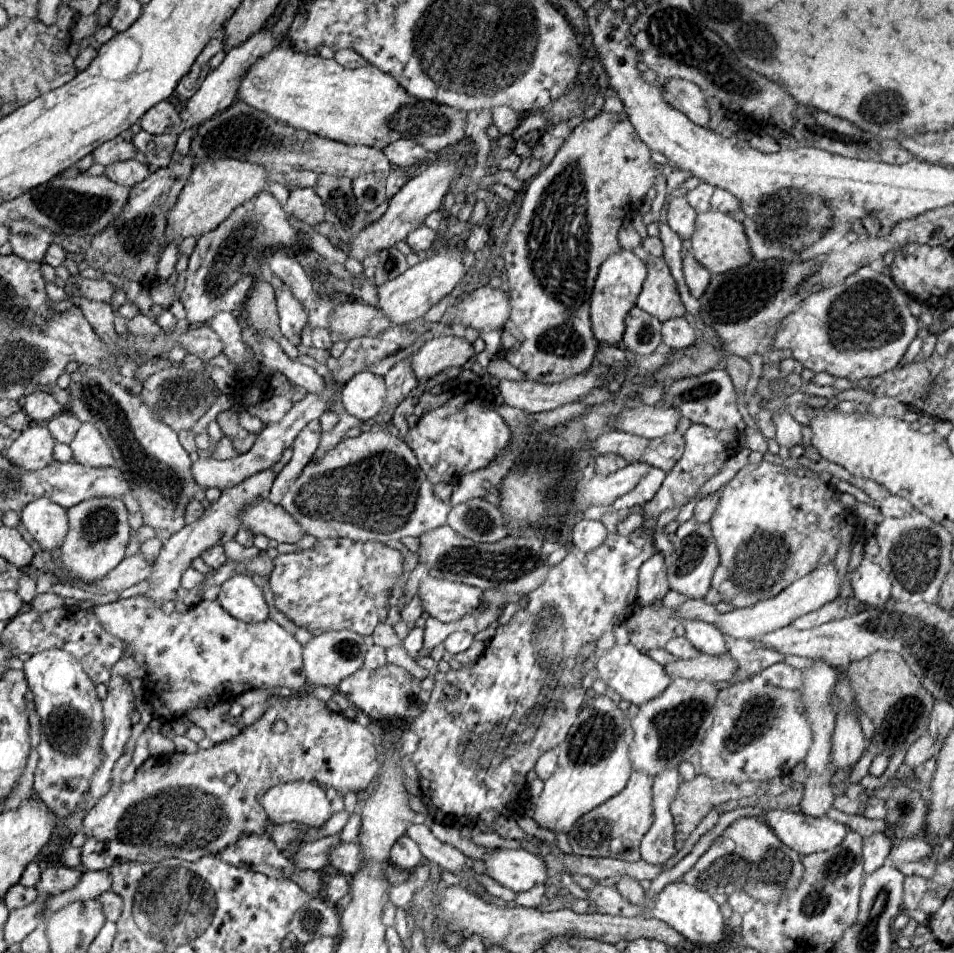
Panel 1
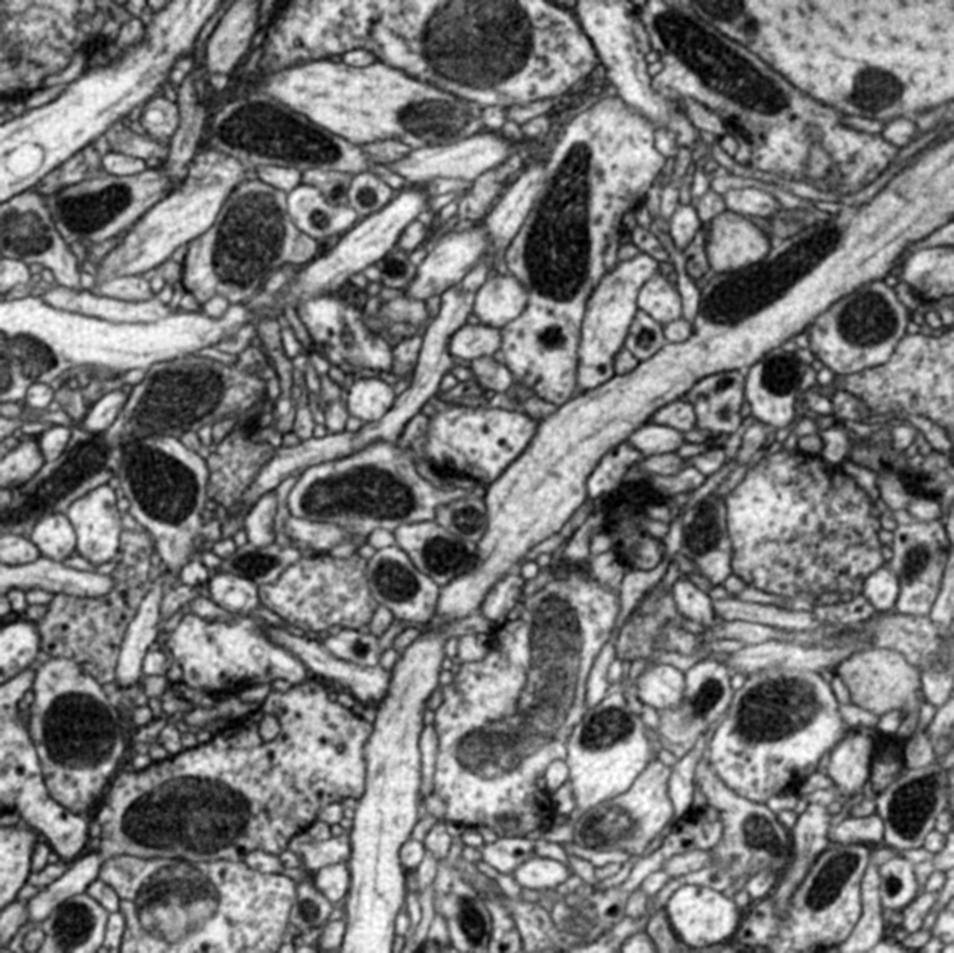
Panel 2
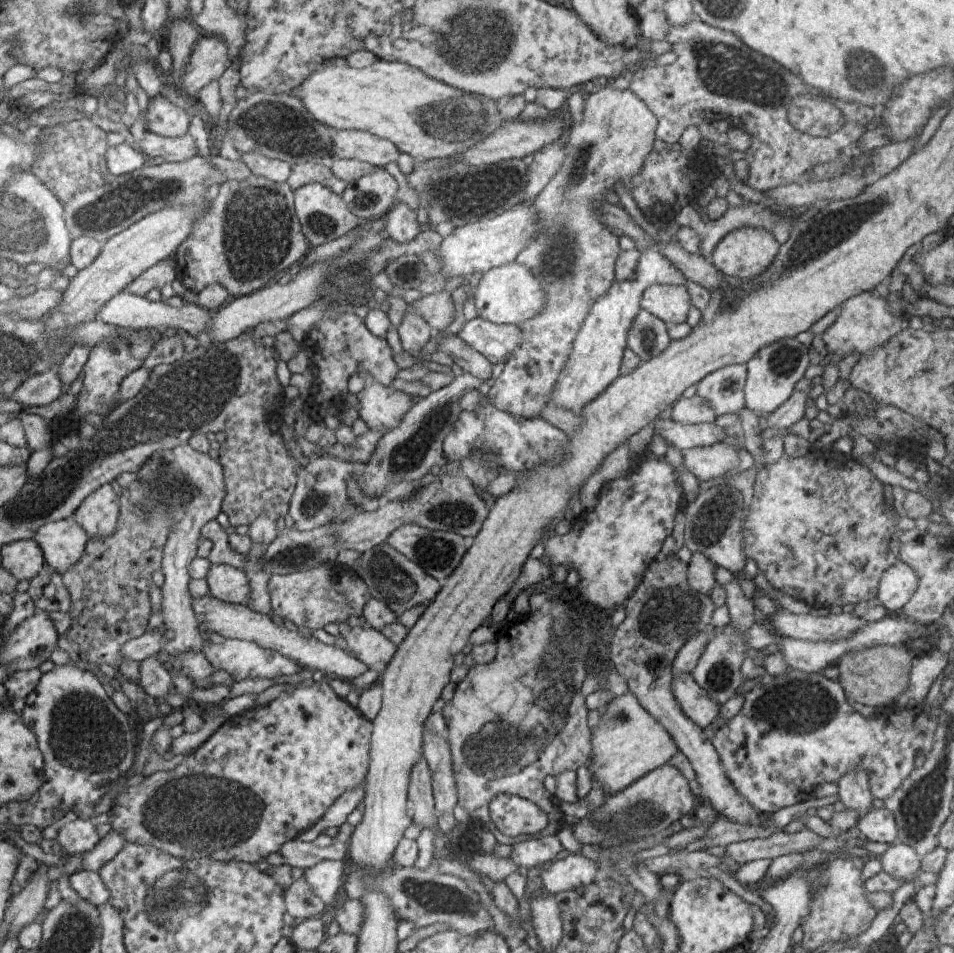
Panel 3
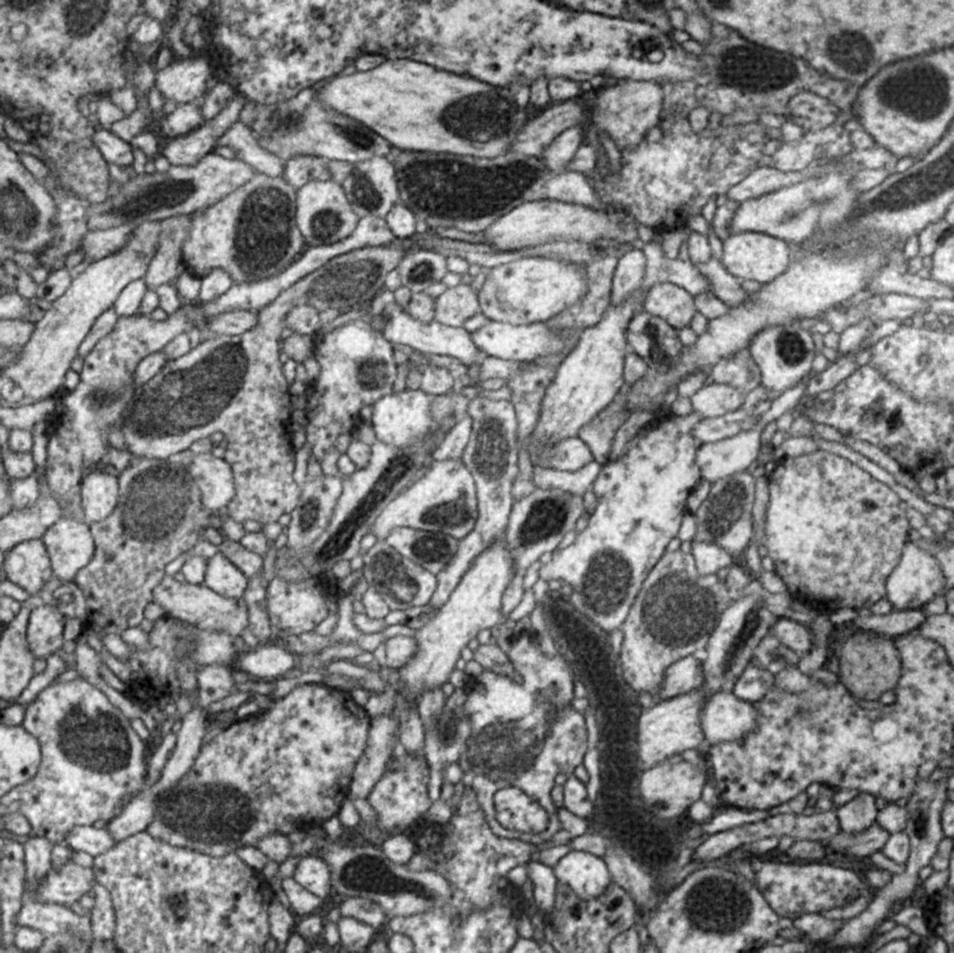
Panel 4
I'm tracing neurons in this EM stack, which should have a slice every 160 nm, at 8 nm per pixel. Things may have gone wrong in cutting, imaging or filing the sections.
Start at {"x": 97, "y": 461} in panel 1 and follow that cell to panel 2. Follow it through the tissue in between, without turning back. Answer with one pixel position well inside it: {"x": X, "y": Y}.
{"x": 103, "y": 413}

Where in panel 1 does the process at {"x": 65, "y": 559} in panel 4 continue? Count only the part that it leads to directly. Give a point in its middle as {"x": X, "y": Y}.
{"x": 47, "y": 522}

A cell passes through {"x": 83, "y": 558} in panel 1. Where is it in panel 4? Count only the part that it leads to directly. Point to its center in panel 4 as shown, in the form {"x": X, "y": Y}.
{"x": 100, "y": 496}

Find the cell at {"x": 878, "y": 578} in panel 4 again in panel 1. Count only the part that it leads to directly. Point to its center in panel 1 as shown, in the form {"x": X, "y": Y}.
{"x": 771, "y": 528}

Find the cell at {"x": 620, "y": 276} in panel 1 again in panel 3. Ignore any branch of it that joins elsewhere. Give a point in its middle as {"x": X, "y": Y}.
{"x": 595, "y": 362}

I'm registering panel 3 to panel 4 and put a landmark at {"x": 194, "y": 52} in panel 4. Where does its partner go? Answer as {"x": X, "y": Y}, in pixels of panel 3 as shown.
{"x": 194, "y": 52}

